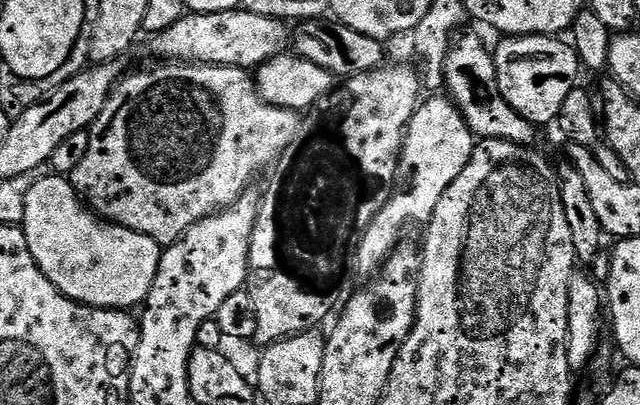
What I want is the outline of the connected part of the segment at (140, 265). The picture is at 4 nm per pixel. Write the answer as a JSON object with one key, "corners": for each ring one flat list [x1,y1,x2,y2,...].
{"corners":[[37,177,36,182,26,192,25,218,22,223,26,244,40,271,67,298,73,298,83,306,99,306,106,310,128,310,136,305,139,307,152,291,162,247,150,240,150,236,142,236,142,232,134,232,125,226,115,226,113,222,105,222,85,205,67,177,47,177]]}

